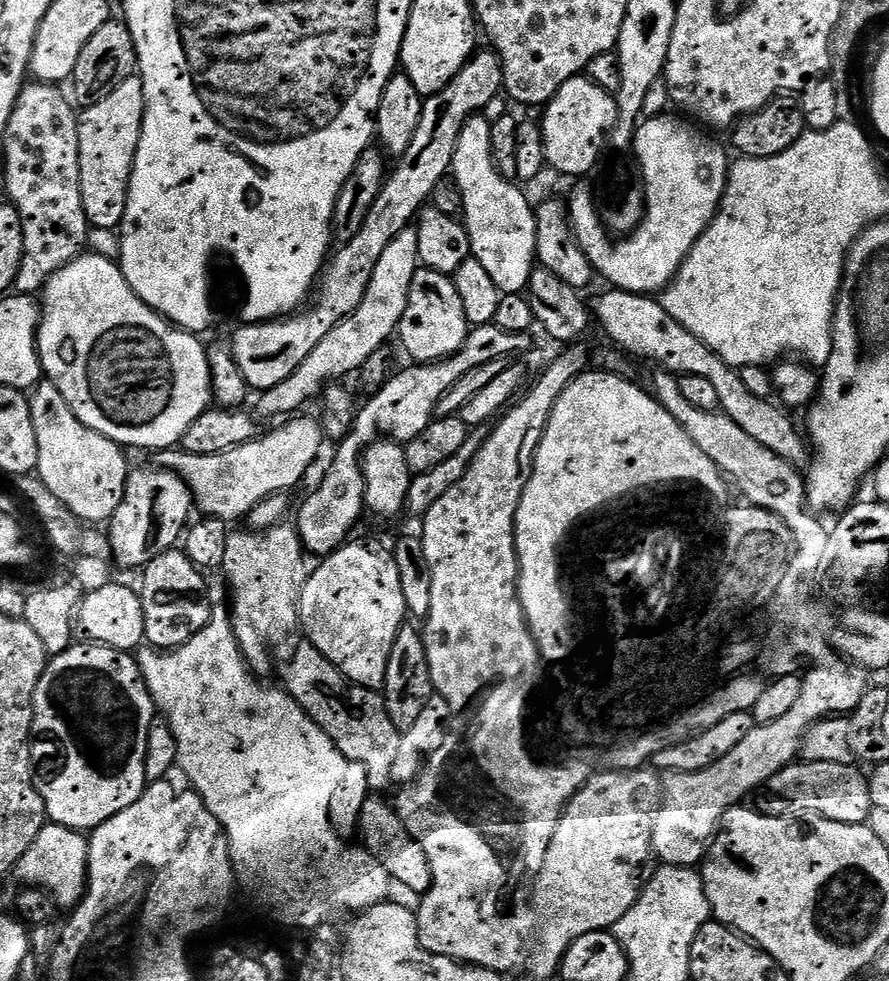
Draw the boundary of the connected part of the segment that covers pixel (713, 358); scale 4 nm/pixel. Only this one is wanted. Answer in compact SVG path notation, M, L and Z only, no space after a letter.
M609 287L607 291L597 298L596 308L594 304L594 320L597 325L600 323L601 330L612 339L609 341L615 347L629 357L641 356L642 359L657 364L657 369L670 372L677 378L686 374L698 374L698 378L706 378L718 394L720 411L738 426L742 426L742 430L746 430L746 434L750 434L754 442L762 442L766 450L774 450L774 454L794 465L805 463L805 437L796 433L791 418L787 416L789 413L779 403L771 404L758 393L751 392L747 382L740 377L743 375L731 364L722 362L722 358L718 358L718 354L714 354L714 350L710 350L706 342L702 342L702 338L694 338L694 334L690 334L690 330L686 330L682 322L670 318L659 299L621 288Z

